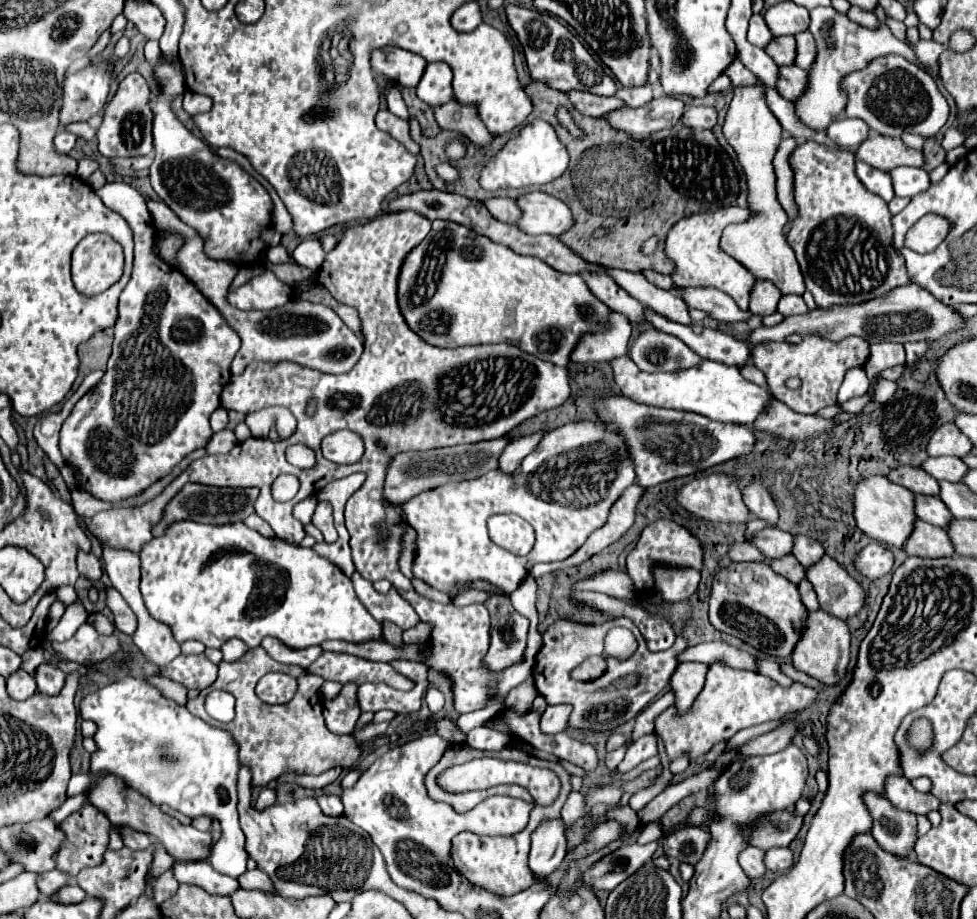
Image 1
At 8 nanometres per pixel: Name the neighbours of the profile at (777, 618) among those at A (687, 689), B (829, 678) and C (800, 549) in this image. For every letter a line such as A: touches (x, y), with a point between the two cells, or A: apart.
A: apart
B: touches (798, 635)
C: apart

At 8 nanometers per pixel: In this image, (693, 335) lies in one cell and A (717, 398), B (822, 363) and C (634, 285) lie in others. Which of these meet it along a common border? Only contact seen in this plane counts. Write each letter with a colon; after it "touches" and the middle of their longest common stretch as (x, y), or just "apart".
A: touches (720, 362)
B: touches (750, 353)
C: touches (666, 317)

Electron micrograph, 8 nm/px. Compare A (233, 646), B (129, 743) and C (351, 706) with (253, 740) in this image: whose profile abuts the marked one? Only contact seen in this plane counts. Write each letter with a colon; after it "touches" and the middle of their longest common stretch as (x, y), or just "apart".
A: touches (237, 658)
B: touches (218, 727)
C: touches (326, 725)

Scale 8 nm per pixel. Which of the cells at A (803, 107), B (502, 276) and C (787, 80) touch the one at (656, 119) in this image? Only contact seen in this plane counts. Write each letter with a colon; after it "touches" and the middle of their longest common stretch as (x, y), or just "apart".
A: apart
B: apart
C: apart

